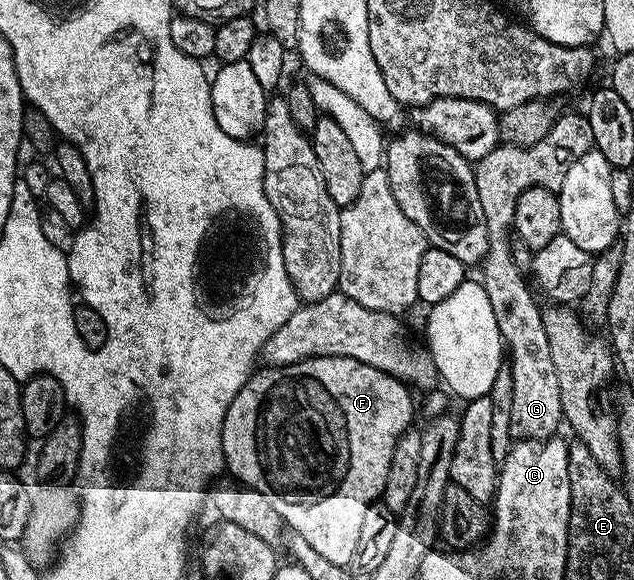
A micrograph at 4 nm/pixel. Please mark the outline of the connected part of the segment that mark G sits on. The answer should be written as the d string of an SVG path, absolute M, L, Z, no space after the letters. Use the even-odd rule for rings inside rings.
M561 113L558 114L557 124L549 130L549 136L543 141L530 147L498 145L491 153L487 153L487 157L475 163L475 189L479 193L479 205L483 205L483 217L487 217L489 230L489 248L479 267L479 282L487 289L487 298L491 301L491 310L495 312L495 321L499 321L501 342L505 344L507 352L513 390L509 438L513 441L554 438L558 434L557 426L563 423L558 374L551 361L551 350L541 316L542 308L533 300L534 292L526 276L511 259L509 241L513 228L513 210L527 189L542 187L548 191L560 191L571 165L575 165L583 153L592 150L594 146L588 114Z

